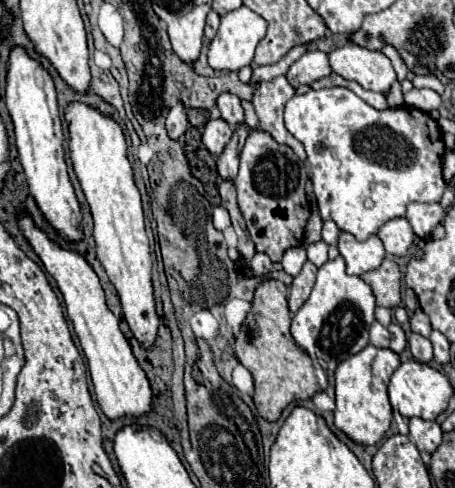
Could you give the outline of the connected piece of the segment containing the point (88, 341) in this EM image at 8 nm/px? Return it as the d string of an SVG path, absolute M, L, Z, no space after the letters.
M20 215L18 223L20 223L22 233L26 235L30 245L42 259L46 271L56 279L56 283L64 295L68 317L74 325L74 331L76 331L80 345L84 349L84 355L88 359L90 377L94 383L96 401L98 401L100 409L106 413L108 419L118 419L124 415L140 417L144 413L148 413L152 407L150 383L146 379L146 373L138 365L136 357L132 355L132 349L130 349L126 337L122 335L122 331L118 327L118 319L108 309L108 305L104 301L104 291L102 291L92 267L86 263L86 259L82 255L60 249L54 241L50 241L46 237L46 233L42 233L34 225L30 215Z

